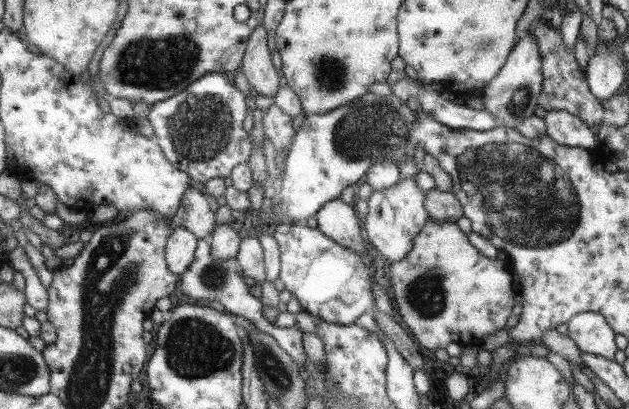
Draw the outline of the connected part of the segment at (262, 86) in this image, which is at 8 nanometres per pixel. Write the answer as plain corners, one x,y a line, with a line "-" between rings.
264,25
254,28
242,60
242,72
255,95
274,97
280,86
280,76
270,60
270,48

